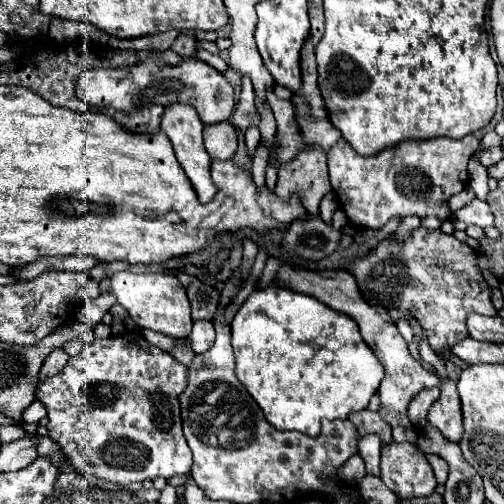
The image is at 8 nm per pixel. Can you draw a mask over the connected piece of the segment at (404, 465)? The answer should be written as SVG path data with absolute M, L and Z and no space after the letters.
M410 442L382 446L380 478L400 500L428 498L438 484L424 454Z

